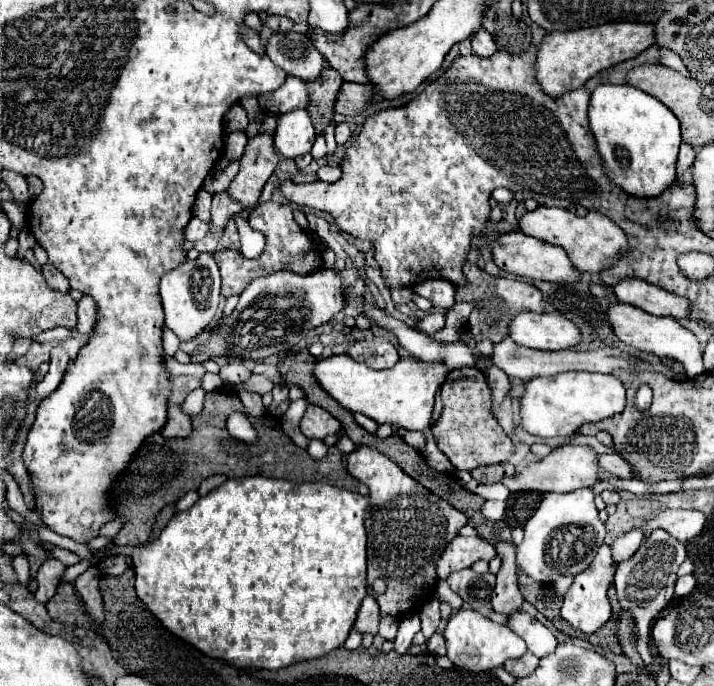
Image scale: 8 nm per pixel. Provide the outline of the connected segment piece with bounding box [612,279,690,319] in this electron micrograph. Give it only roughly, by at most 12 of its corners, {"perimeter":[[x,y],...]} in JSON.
{"perimeter":[[620,279],[618,301],[650,315],[690,317],[688,299],[642,279]]}

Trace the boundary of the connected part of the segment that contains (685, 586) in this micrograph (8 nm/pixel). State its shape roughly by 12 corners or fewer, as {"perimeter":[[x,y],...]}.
{"perimeter":[[684,575],[674,585],[674,597],[686,597],[696,579]]}

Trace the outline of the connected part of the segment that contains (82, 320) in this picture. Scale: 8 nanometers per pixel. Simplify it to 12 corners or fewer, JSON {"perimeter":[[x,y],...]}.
{"perimeter":[[90,297],[78,301],[80,333],[92,333],[96,323],[96,303]]}

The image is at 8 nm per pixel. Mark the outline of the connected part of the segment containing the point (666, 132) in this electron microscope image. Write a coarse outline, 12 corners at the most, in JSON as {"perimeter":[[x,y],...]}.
{"perimeter":[[598,85],[588,121],[604,173],[658,197],[680,123],[632,85]]}

